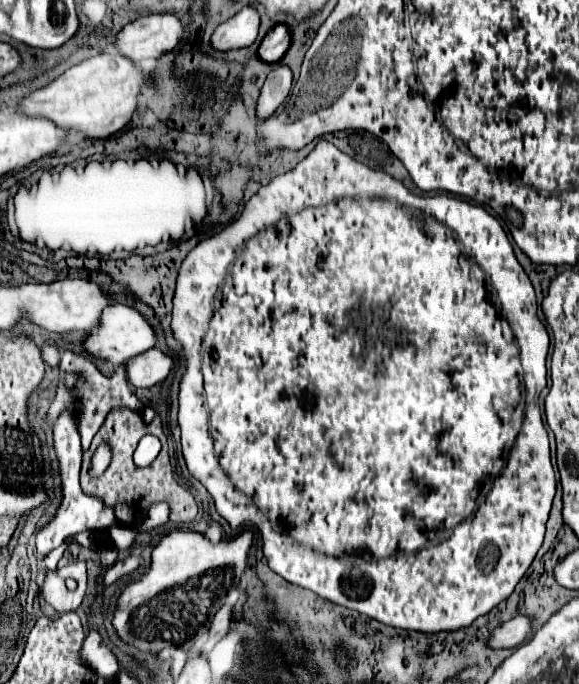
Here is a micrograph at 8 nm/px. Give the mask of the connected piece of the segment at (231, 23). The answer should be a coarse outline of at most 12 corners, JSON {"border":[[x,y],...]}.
{"border":[[245,5],[215,29],[219,51],[249,47],[261,17]]}

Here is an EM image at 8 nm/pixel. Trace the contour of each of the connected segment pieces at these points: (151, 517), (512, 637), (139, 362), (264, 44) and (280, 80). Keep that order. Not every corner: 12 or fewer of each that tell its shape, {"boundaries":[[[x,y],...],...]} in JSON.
{"boundaries":[[[169,503],[149,509],[145,521],[137,525],[141,533],[165,525],[169,521]],[[527,615],[503,623],[493,631],[491,647],[517,647],[531,635]],[[155,347],[133,357],[127,377],[137,389],[165,381],[175,357]],[[287,23],[271,27],[257,53],[269,63],[281,61],[289,51]],[[279,65],[267,75],[257,101],[259,119],[287,101],[293,71]]]}

